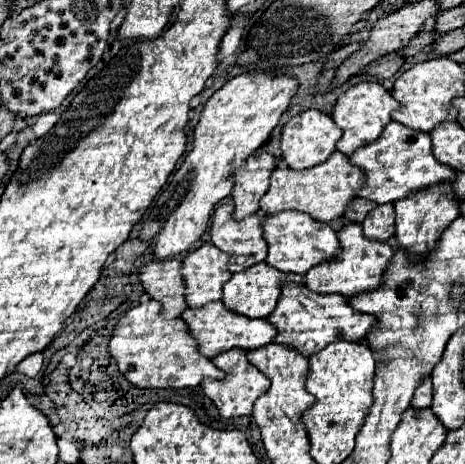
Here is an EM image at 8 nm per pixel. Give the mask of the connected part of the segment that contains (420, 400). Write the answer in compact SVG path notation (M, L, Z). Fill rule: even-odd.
M427 378L427 380L423 380L423 384L415 390L415 396L413 396L411 404L413 404L415 408L427 408L427 406L431 406L431 400L433 400L433 396L431 396L431 382L429 382L429 378Z

